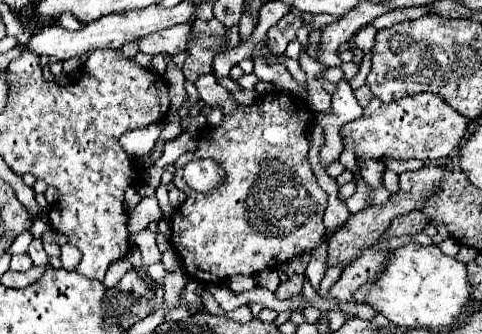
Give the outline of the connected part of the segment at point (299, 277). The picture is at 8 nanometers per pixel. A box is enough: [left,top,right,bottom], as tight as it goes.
[275,274,305,300]

